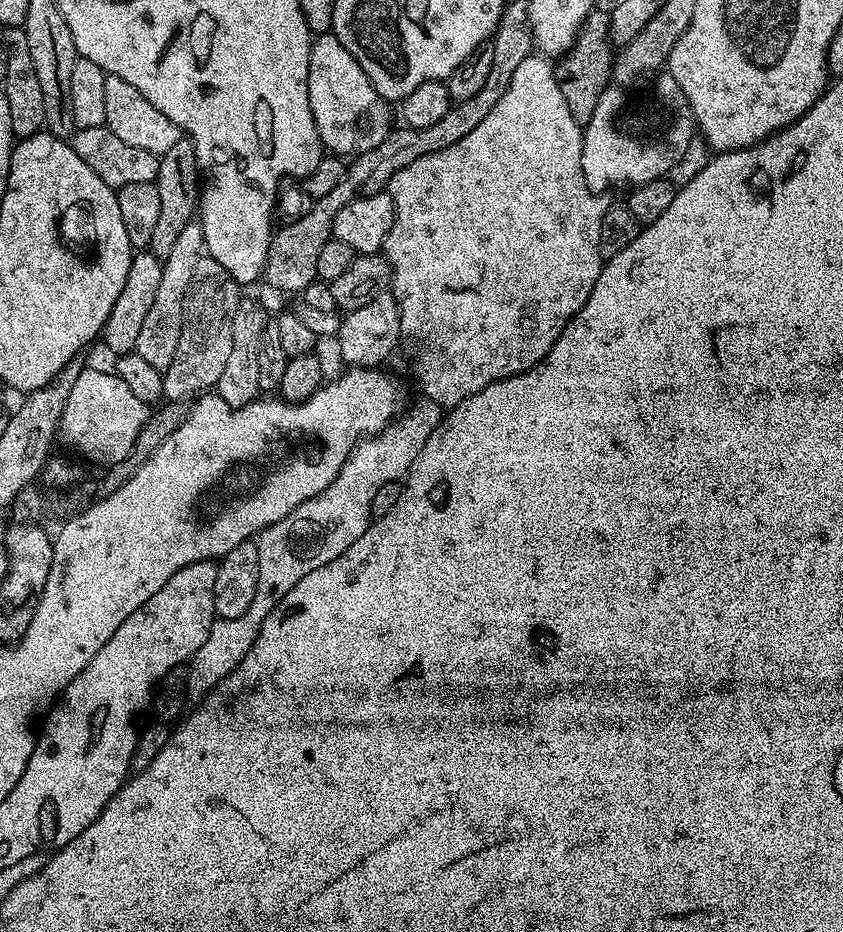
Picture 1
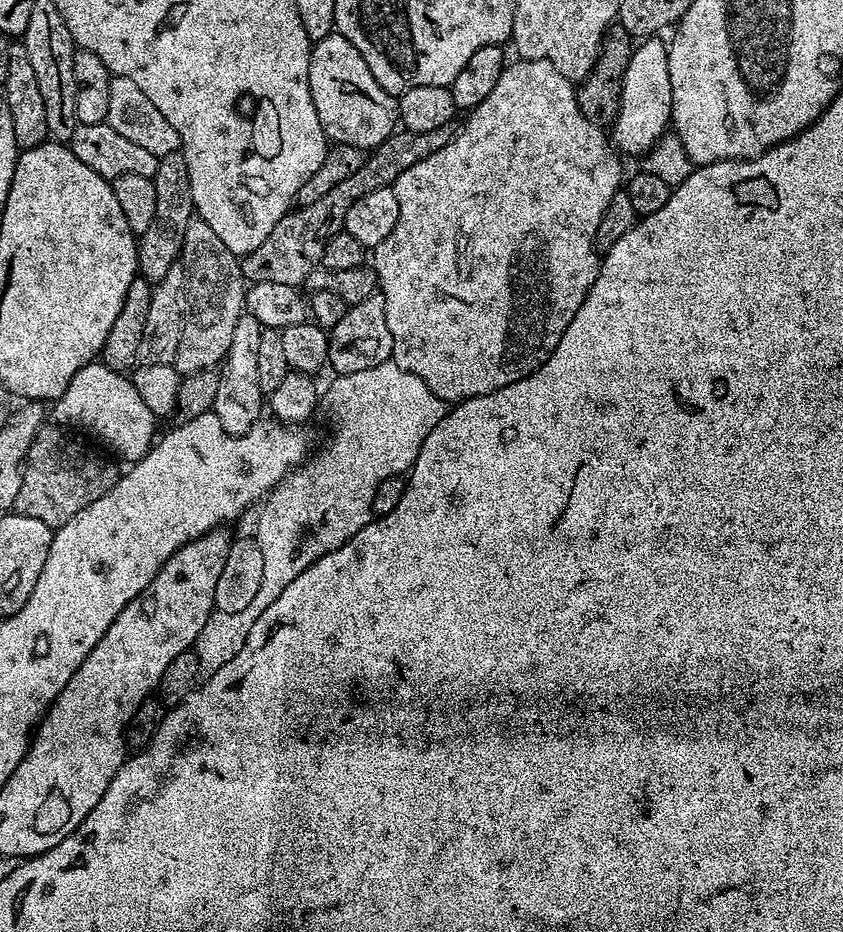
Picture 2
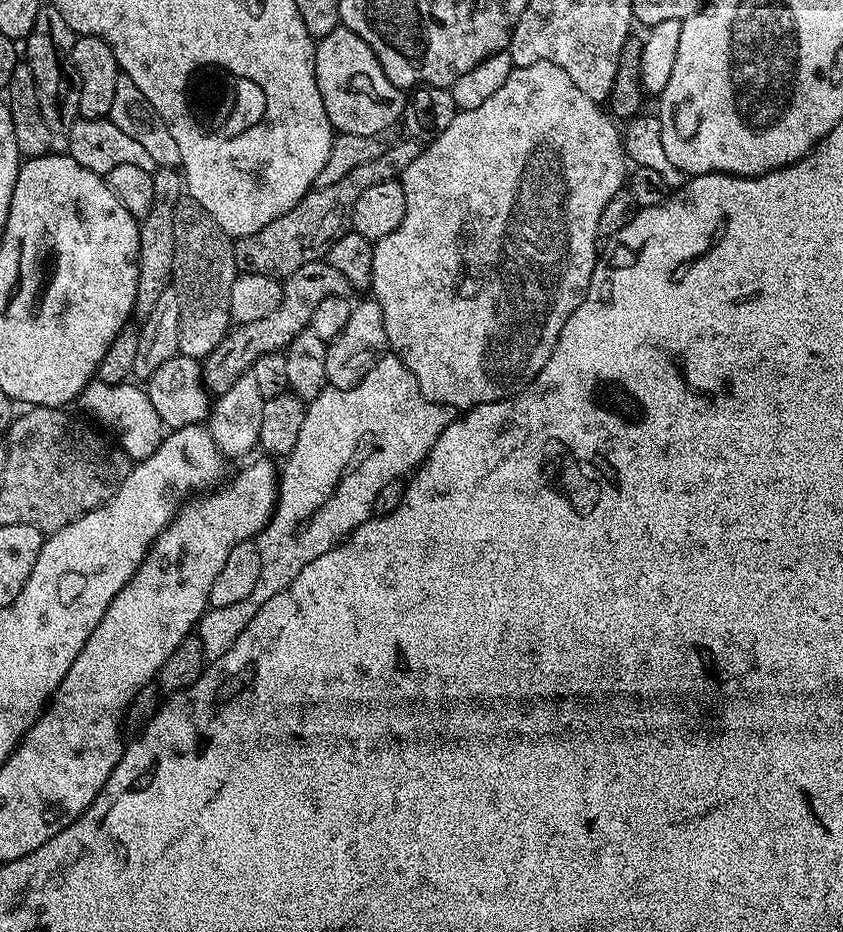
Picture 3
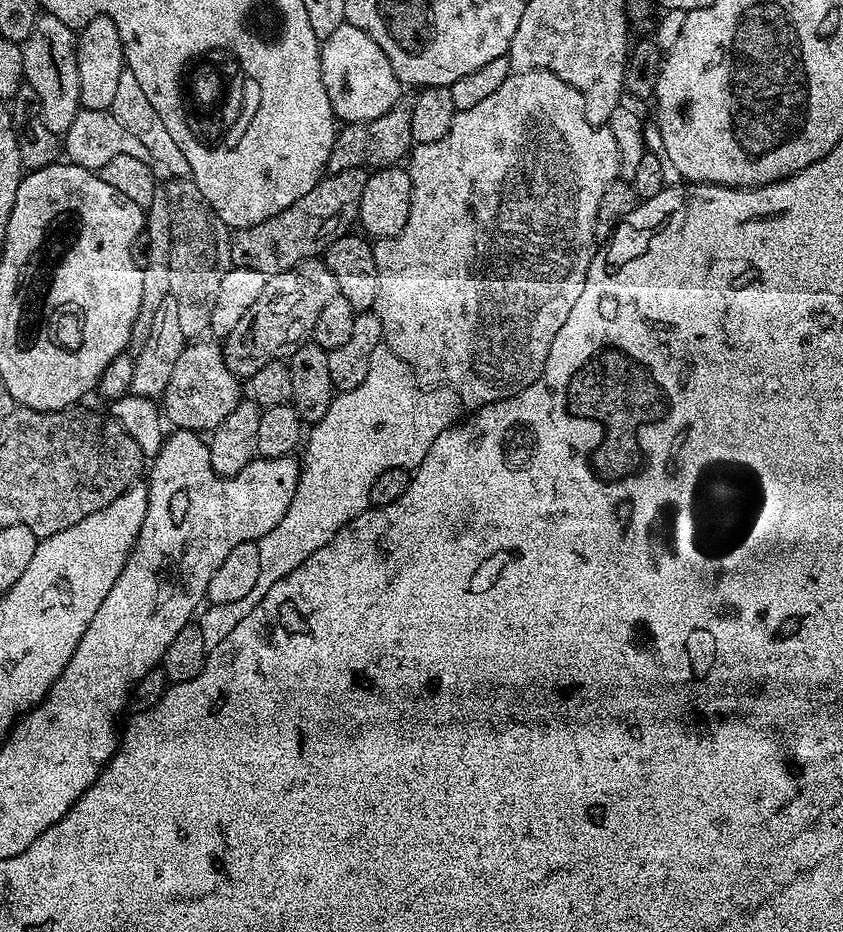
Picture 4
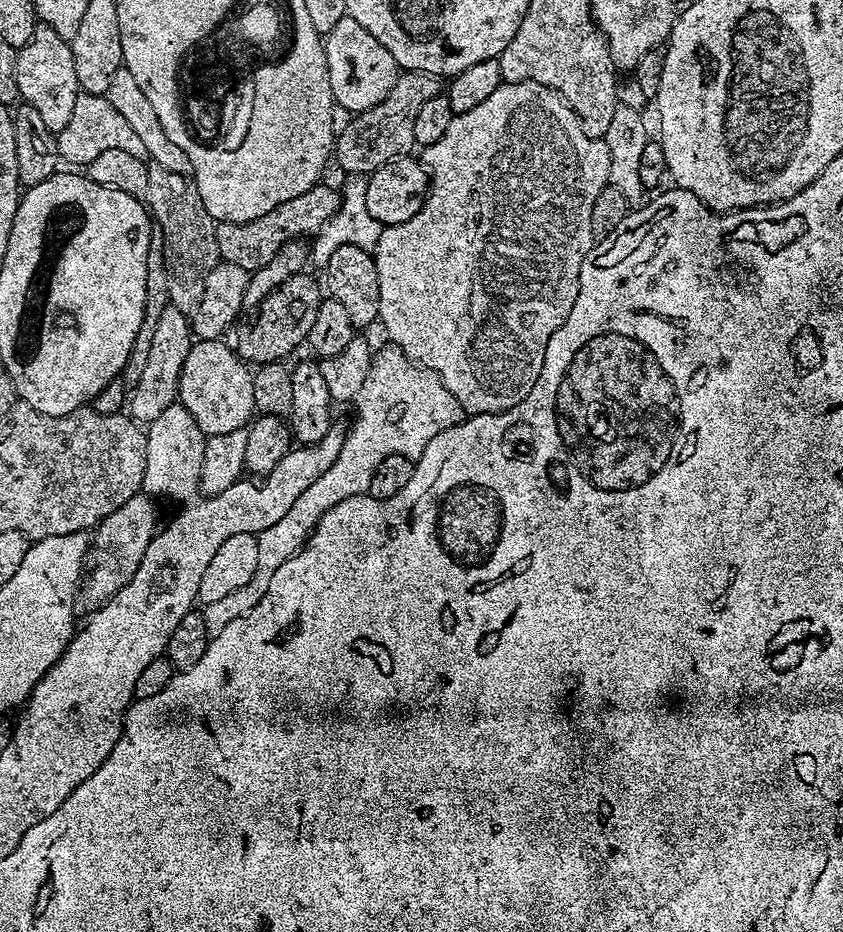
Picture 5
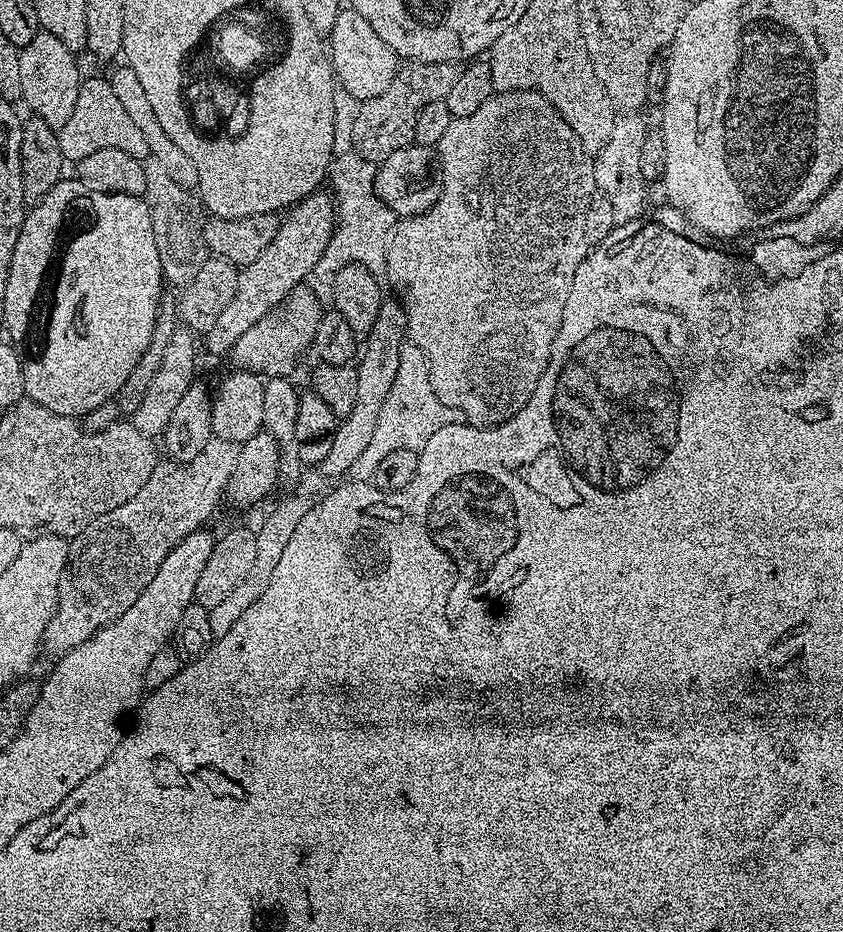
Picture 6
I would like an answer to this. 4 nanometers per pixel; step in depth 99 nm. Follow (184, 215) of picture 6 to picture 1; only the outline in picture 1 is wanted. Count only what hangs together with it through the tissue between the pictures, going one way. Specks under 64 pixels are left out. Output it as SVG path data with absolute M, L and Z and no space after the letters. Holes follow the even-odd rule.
M207 254L201 256L198 266L194 266L194 278L184 299L182 334L178 338L178 350L174 350L174 362L170 362L170 366L162 372L165 401L188 402L215 389L230 355L234 310L238 310L240 305L240 292L241 285L226 274L214 257Z

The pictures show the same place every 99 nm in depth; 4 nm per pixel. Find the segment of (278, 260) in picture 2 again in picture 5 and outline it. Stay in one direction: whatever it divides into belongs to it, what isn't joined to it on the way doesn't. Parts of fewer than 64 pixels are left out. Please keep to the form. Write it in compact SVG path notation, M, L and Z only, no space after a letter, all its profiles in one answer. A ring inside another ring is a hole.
M327 182L315 184L306 194L298 194L298 198L290 198L290 202L282 202L282 206L274 206L270 214L262 214L262 218L254 218L250 222L217 223L218 254L225 264L242 266L242 270L254 273L266 262L274 259L274 254L282 250L292 240L303 241L312 238L324 227L324 223L338 210L340 205L339 191L331 188Z

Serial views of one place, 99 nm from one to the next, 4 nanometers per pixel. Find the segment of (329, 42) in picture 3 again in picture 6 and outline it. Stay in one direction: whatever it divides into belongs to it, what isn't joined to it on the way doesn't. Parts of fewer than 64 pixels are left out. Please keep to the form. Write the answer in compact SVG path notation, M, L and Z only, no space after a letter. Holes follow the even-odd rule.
M341 7L330 37L330 55L337 85L349 91L359 102L378 98L378 94L382 94L382 90L386 90L386 86L394 82L398 67L396 52L390 50L386 42L382 42L379 34L371 28L370 22L366 22L366 18L362 18L362 14L358 14L353 8Z

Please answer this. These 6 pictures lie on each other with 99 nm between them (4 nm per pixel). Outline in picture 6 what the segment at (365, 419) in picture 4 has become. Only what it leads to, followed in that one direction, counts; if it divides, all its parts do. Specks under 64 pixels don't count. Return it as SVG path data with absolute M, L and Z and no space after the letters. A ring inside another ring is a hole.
M410 342L401 344L398 374L394 374L394 386L390 386L390 394L386 394L386 402L382 402L382 411L378 413L378 426L374 429L374 438L370 438L366 450L359 456L358 462L354 462L351 475L356 478L372 477L374 470L378 470L378 462L382 462L386 454L403 448L419 450L426 442L430 442L430 437L437 430L442 430L442 426L455 424L457 420L457 413L447 408L438 398L438 394L434 394L426 354L422 354L422 350L418 350L418 346ZM288 496L261 522L260 528L255 529L254 566L250 566L246 578L242 578L242 582L238 582L238 586L234 586L234 591L224 601L218 602L218 606L208 610L213 637L226 634L226 630L230 630L230 626L234 626L234 622L238 622L238 618L242 618L242 614L246 614L246 609L254 606L254 602L262 594L262 590L266 590L266 586L274 574L274 566L278 566L278 558L282 558L282 550L286 550L286 542L290 542L290 534L294 534L294 530L298 530L298 522L302 522L309 507L309 501L304 501L302 497Z

